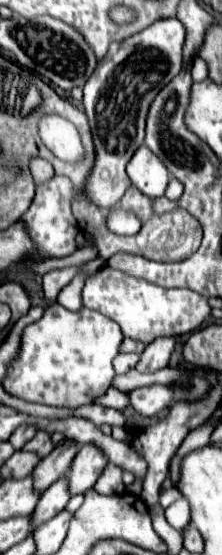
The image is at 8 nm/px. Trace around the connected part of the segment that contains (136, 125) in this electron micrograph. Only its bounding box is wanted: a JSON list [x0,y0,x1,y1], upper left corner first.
[82,18,185,209]

